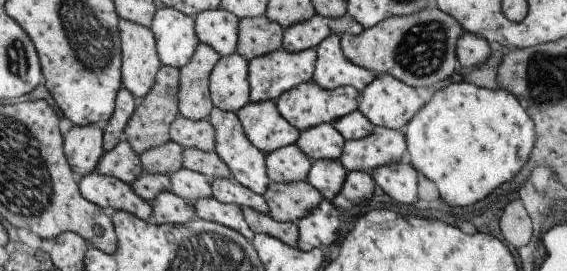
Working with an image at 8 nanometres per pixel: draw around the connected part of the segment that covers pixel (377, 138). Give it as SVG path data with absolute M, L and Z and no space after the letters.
M374 126L369 136L359 140L345 140L339 160L348 172L371 172L375 167L404 160L406 151L403 131Z

